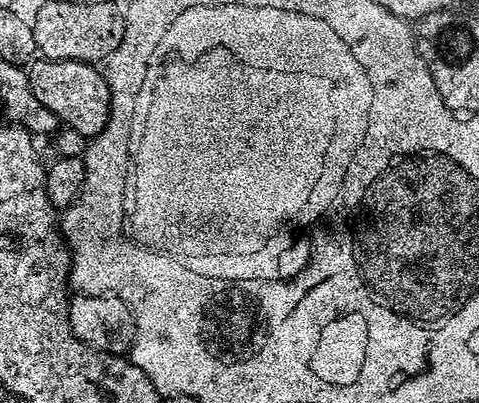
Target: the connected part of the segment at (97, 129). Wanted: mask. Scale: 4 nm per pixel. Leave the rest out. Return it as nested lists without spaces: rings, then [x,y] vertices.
[[[38,57],[29,64],[28,74],[36,101],[51,111],[59,124],[76,129],[76,133],[87,137],[101,133],[110,116],[110,94],[106,76],[95,64]]]

